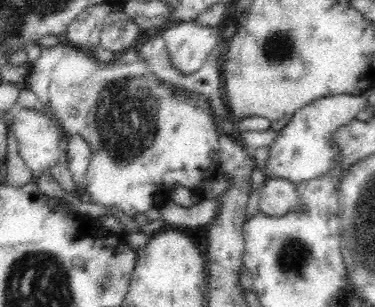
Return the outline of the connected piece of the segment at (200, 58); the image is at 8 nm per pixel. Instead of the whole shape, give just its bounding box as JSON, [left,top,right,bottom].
[162,21,222,77]

